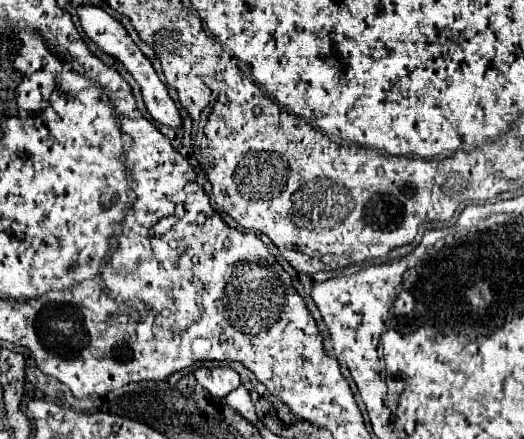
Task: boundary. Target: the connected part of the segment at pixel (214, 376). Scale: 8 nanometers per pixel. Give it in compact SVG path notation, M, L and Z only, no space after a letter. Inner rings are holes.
M204 365L194 371L194 377L212 397L220 399L240 385L238 373L232 367L222 367L222 365Z

